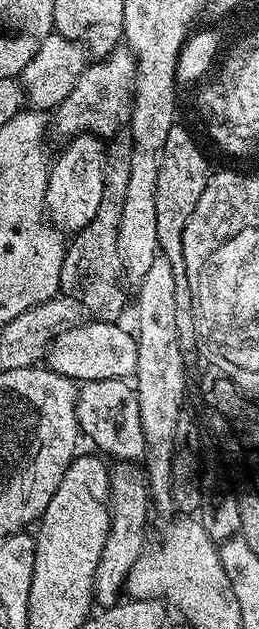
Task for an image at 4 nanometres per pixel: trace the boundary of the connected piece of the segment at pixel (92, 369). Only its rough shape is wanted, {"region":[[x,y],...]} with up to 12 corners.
{"region":[[75,323],[45,366],[79,384],[129,380],[137,338],[118,323]]}

